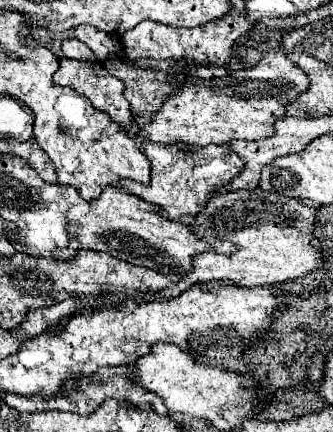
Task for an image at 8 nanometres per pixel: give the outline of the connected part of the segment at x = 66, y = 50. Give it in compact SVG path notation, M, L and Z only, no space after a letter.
M65 40L61 46L63 58L75 58L75 60L97 60L95 54L91 54L91 50L87 50L87 46L83 46L83 42L79 40Z

